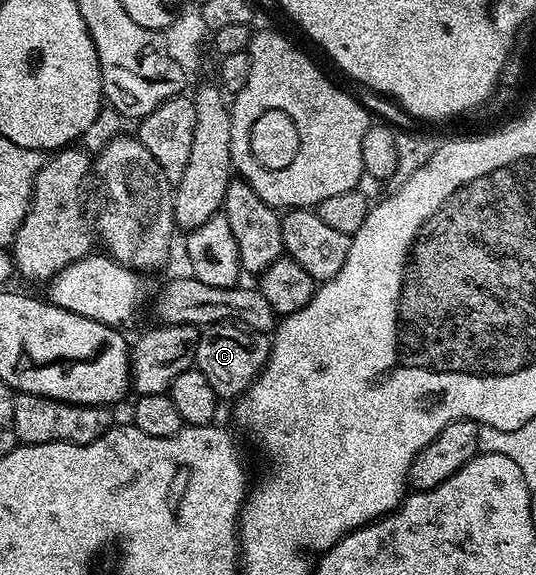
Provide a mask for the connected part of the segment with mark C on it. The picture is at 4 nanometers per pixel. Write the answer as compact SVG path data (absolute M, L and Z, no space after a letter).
M212 323L199 332L194 366L198 367L201 373L205 373L205 377L209 377L209 385L213 385L220 400L234 401L262 373L269 356L271 339L264 332L241 327L238 323Z

